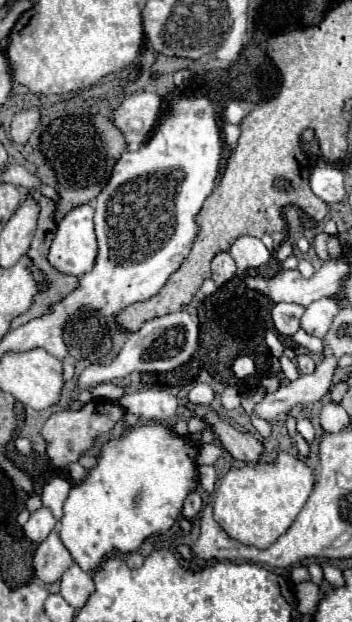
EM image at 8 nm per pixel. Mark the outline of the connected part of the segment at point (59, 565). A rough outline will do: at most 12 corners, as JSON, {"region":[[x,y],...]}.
{"region":[[52,531],[34,553],[34,573],[56,583],[72,555]]}

